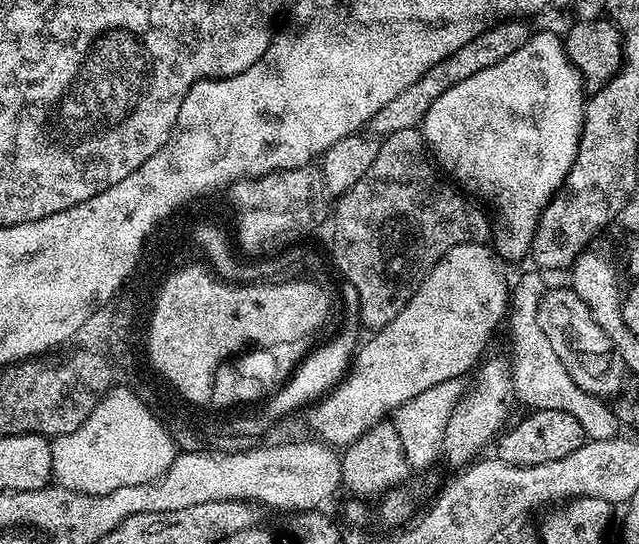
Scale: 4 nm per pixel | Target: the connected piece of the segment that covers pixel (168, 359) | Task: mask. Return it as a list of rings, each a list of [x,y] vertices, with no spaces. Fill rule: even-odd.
[[[182,265],[179,266],[179,271],[169,272],[169,282],[165,285],[167,290],[158,303],[153,330],[154,362],[190,399],[206,399],[207,391],[210,391],[210,374],[214,371],[215,364],[222,356],[228,355],[229,351],[238,350],[246,340],[260,341],[268,337],[295,340],[296,337],[304,337],[312,329],[321,328],[322,322],[330,315],[330,299],[314,281],[305,283],[301,277],[294,277],[290,279],[291,283],[267,281],[240,284],[219,279],[205,266],[194,266]]]

